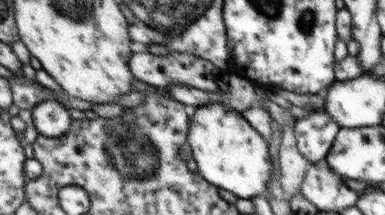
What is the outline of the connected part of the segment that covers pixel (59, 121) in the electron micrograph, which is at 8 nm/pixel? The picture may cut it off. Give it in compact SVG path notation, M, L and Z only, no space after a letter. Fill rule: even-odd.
M45 101L32 108L35 129L41 135L49 138L58 138L69 131L73 119L63 104Z

